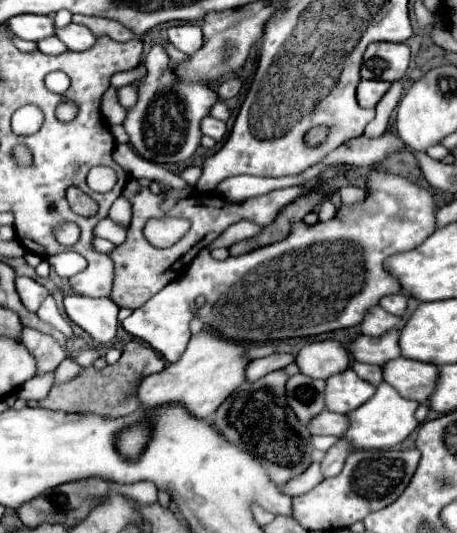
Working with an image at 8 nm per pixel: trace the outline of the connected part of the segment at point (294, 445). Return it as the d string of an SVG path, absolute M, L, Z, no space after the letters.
M291 363L255 383L243 383L239 393L229 395L213 417L213 425L231 443L255 455L255 459L265 465L269 477L277 485L285 485L291 481L291 477L299 477L311 465L311 433L289 409L289 403L285 403L285 381L295 373L299 373L299 369L295 363Z

